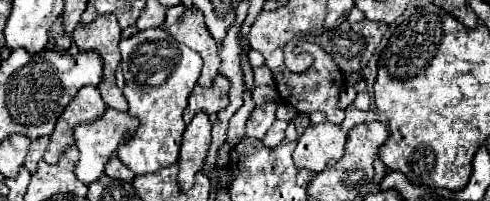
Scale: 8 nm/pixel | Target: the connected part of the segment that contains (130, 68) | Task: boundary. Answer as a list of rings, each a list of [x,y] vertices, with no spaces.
[[[160,27],[140,31],[130,39],[122,39],[120,51],[120,69],[126,81],[124,97],[130,107],[128,113],[138,117],[140,125],[128,143],[118,149],[118,159],[136,175],[156,173],[174,165],[178,159],[182,133],[186,129],[182,113],[202,71],[202,57],[196,51],[182,47],[182,43],[174,43],[174,39],[170,39],[170,35],[166,35],[166,31]]]

